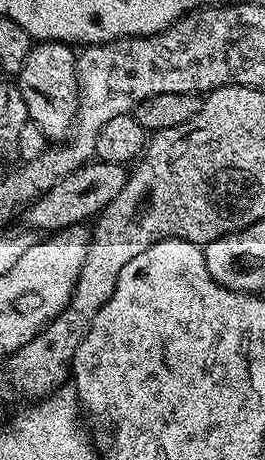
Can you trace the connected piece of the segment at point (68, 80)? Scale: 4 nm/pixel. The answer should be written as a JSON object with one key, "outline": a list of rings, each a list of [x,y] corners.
{"outline":[[[38,40],[24,60],[24,68],[16,76],[20,96],[28,108],[30,121],[35,122],[51,143],[58,144],[69,138],[74,128],[74,118],[78,114],[78,85],[76,84],[76,50],[64,42]]]}

